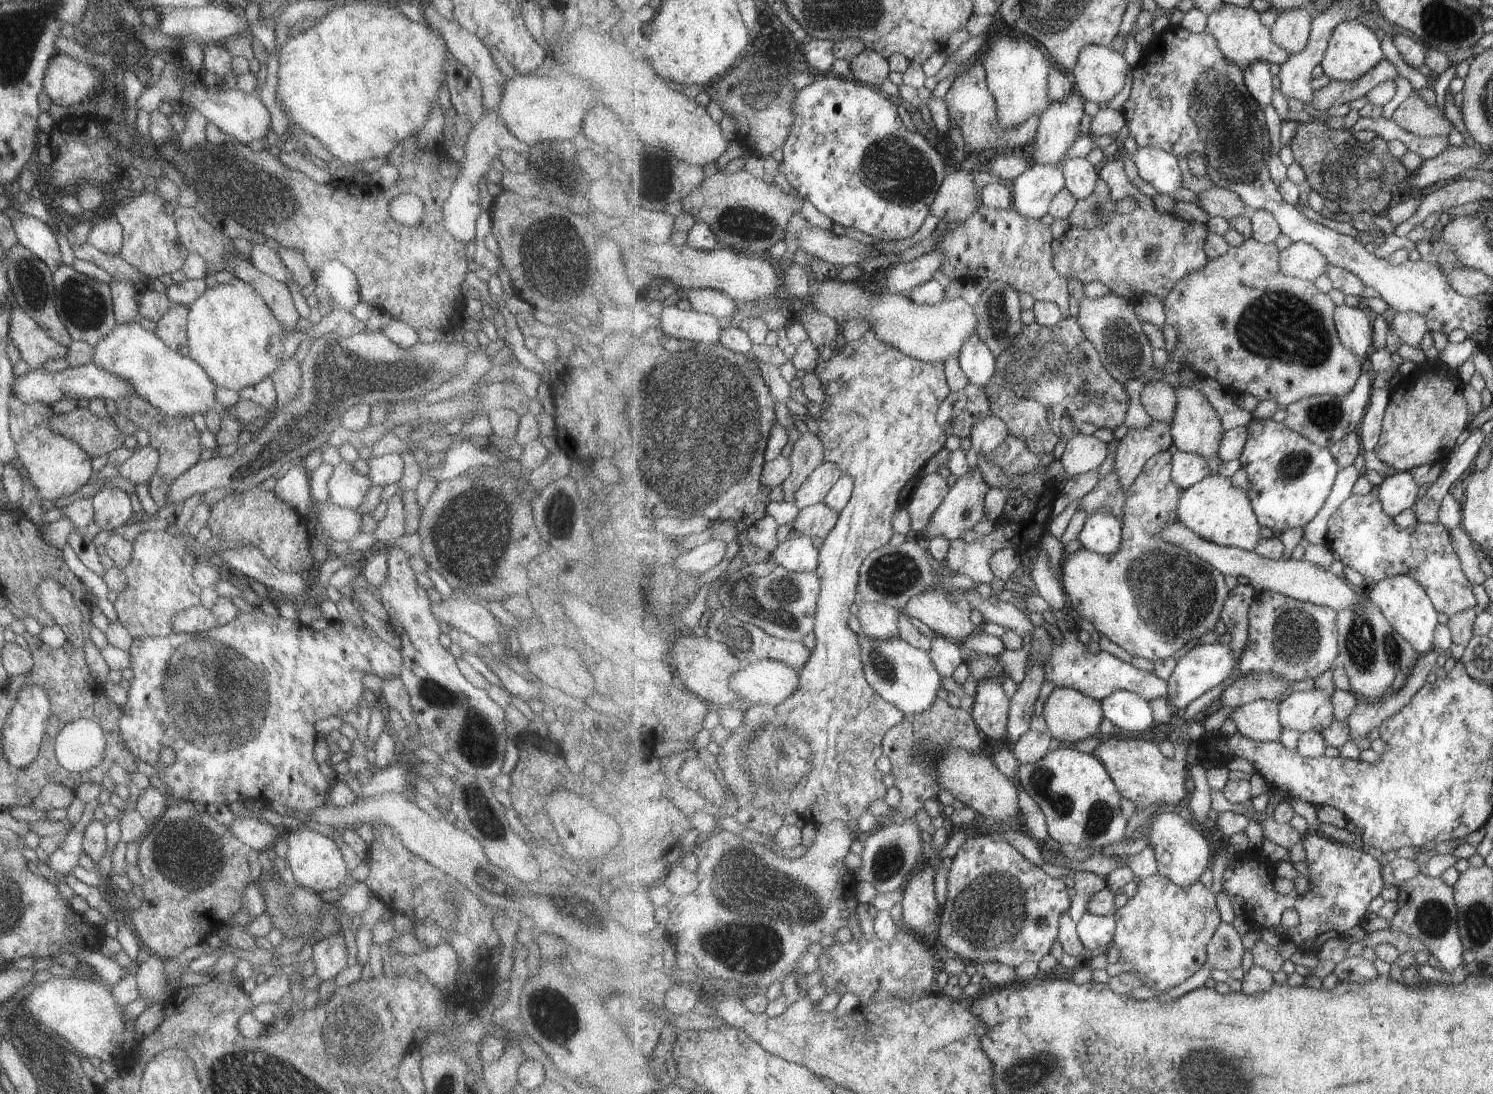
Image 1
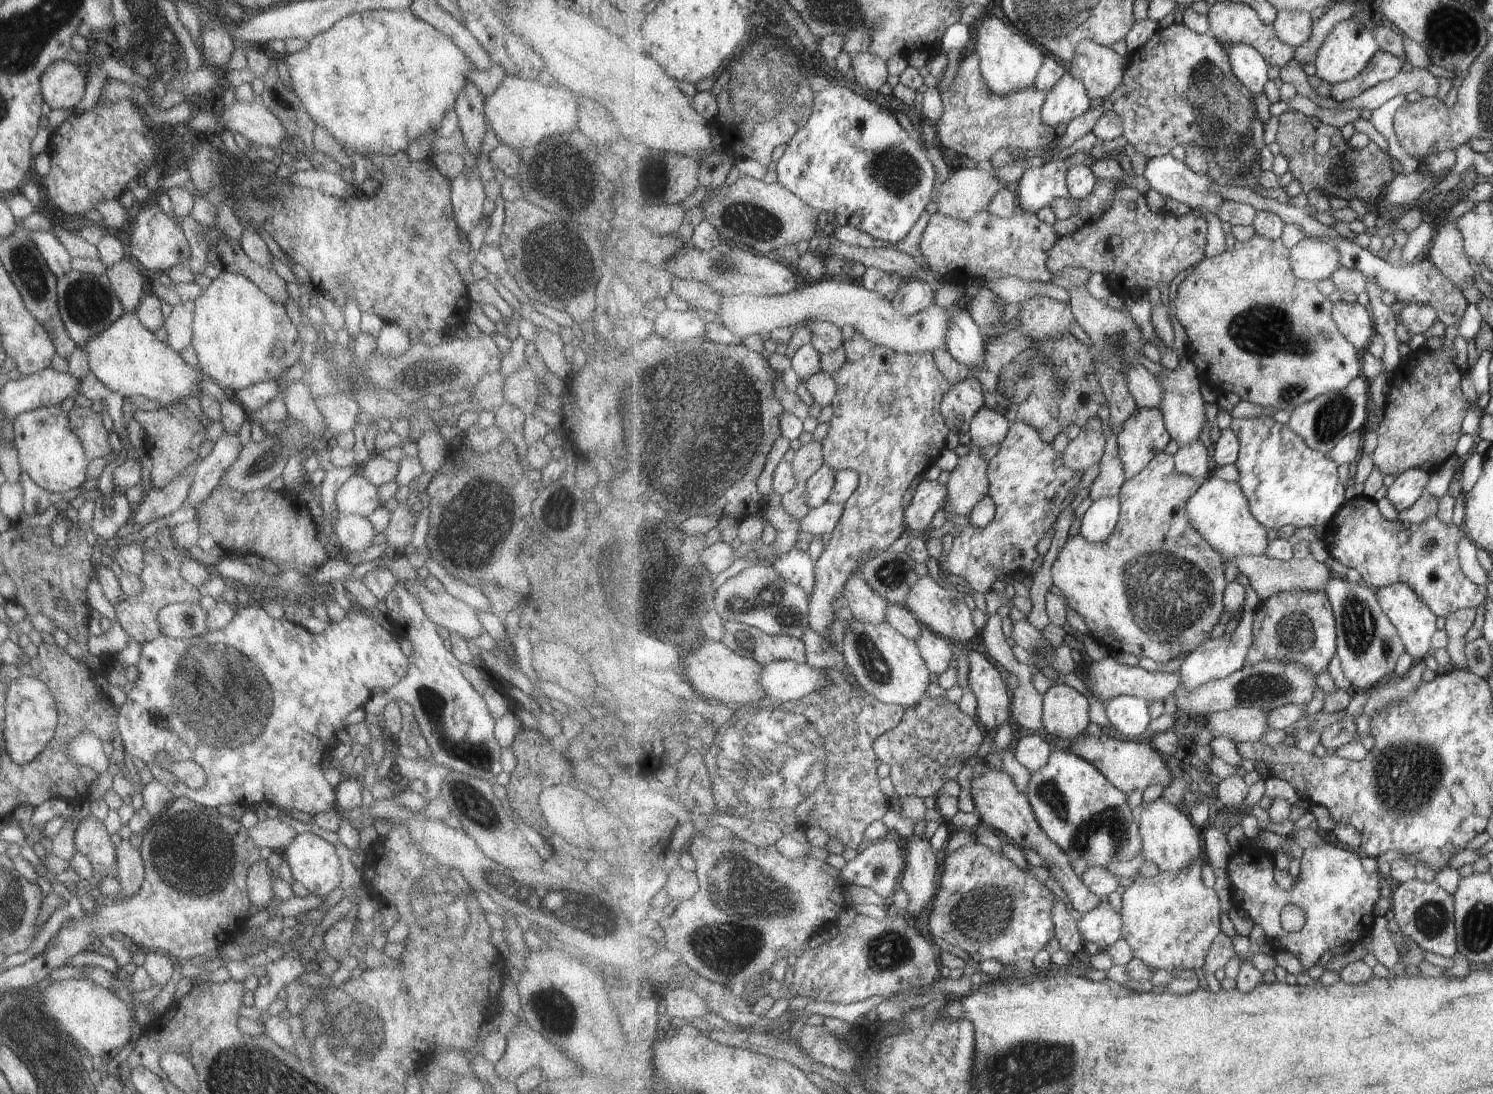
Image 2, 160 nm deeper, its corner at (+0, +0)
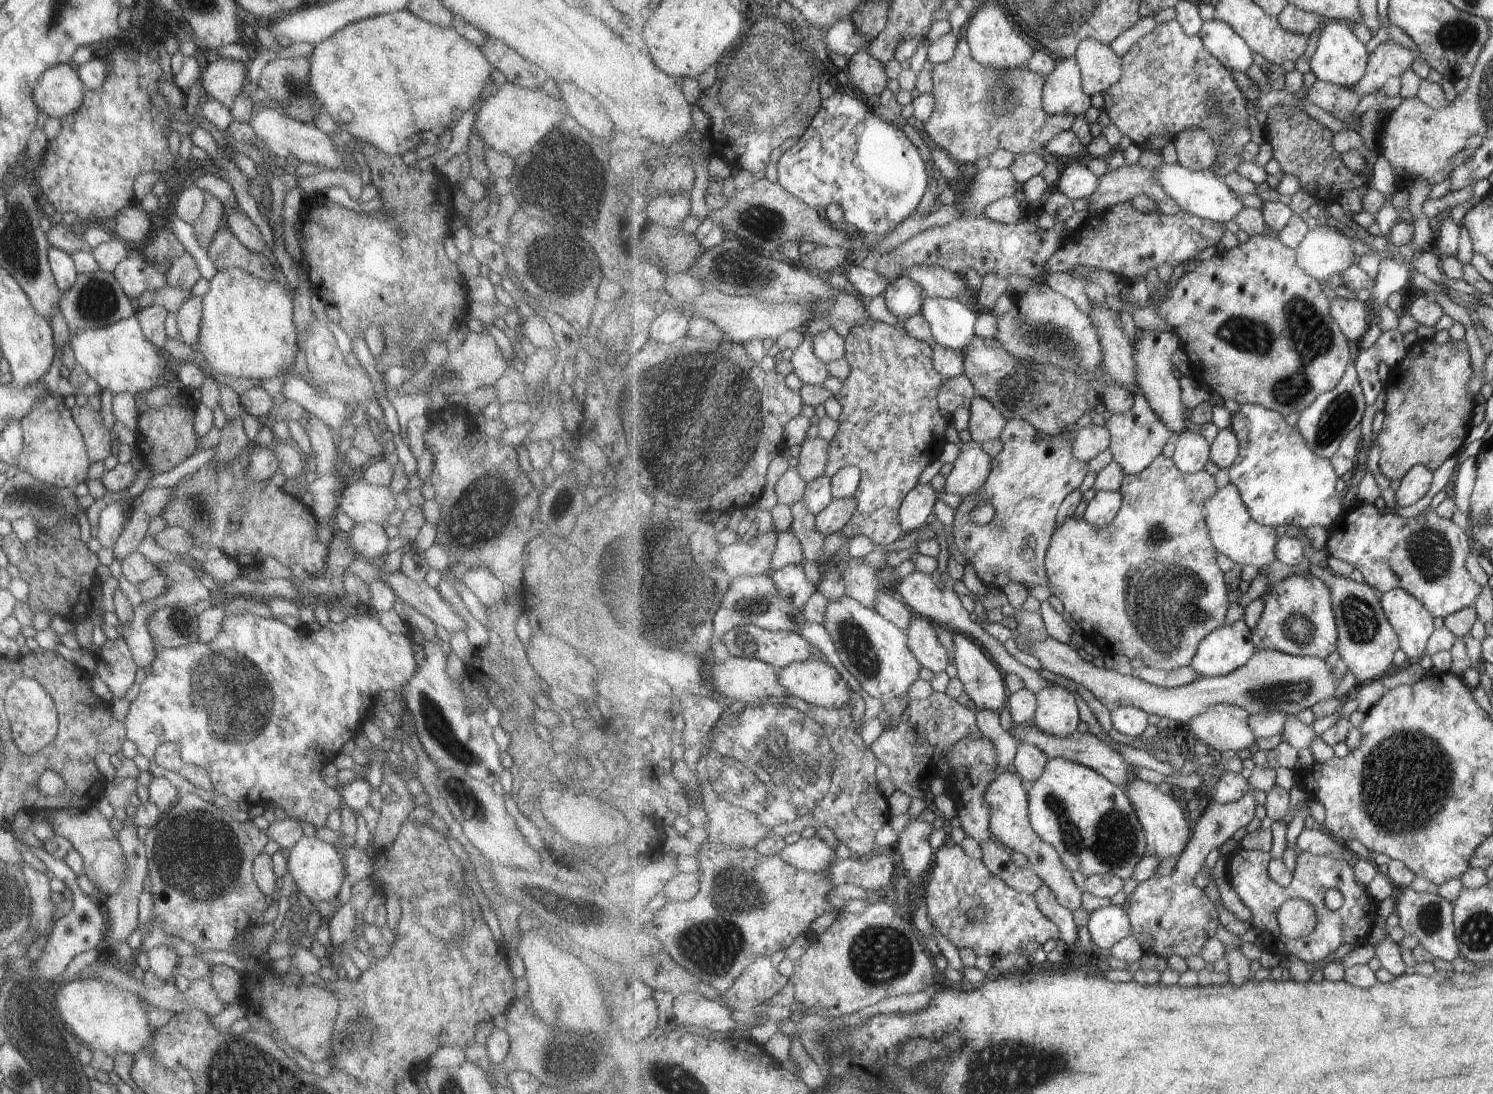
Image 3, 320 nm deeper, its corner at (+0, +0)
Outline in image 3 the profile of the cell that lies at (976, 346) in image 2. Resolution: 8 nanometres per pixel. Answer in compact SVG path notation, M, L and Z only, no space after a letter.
M927 296L921 309L938 344L959 352L964 352L976 337L979 312L961 301Z

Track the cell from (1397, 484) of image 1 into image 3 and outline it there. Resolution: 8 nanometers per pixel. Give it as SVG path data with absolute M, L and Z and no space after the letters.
M1415 465L1402 478L1395 492L1395 501L1401 506L1411 508L1431 490L1433 483L1434 471L1427 468L1427 465Z

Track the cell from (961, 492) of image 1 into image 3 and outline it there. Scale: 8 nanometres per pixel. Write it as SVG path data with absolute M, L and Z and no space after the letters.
M979 441L966 442L945 479L944 492L961 498L972 495L986 483L992 464L991 456L981 448Z

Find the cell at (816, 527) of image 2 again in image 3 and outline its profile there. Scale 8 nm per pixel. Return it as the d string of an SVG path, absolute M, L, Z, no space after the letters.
M854 497L835 498L834 501L822 513L816 516L816 527L821 534L829 536L842 530L847 523L854 518L858 510L858 500Z

